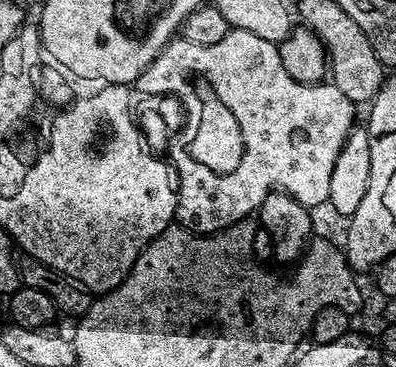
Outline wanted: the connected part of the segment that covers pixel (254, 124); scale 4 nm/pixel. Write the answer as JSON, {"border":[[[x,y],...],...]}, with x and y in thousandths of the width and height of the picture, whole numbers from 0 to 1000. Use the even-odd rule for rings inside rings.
{"border":[[[581,76],[573,95],[563,95],[563,106],[553,106],[553,117],[533,117],[530,123],[505,123],[503,117],[482,117],[465,106],[439,106],[417,125],[399,155],[371,180],[341,223],[341,243],[356,253],[437,253],[437,264],[455,270],[467,253],[497,253],[497,243],[487,243],[487,188],[497,199],[518,199],[518,210],[528,210],[528,221],[538,221],[538,243],[548,243],[548,253],[558,253],[558,275],[568,275],[568,286],[578,286],[578,297],[588,297],[588,308],[598,308],[598,330],[609,330],[604,360],[619,362],[619,439],[609,439],[609,460],[568,460],[568,395],[558,387],[568,373],[568,362],[543,362],[535,381],[545,387],[543,411],[538,417],[487,417],[487,392],[528,395],[533,379],[520,362],[505,362],[495,376],[487,360],[497,354],[497,286],[490,275],[475,275],[462,289],[465,305],[472,311],[467,330],[467,351],[444,354],[442,379],[429,381],[422,398],[422,428],[442,452],[442,480],[447,488],[447,586],[442,594],[444,610],[455,621],[490,638],[490,640],[548,640],[561,629],[576,627],[581,619],[609,608],[616,591],[629,591],[652,578],[664,553],[664,542],[674,529],[692,520],[715,520],[725,531],[735,531],[755,553],[798,564],[801,556],[823,545],[831,501],[836,499],[836,455],[846,455],[846,433],[856,433],[856,411],[866,401],[866,390],[876,379],[876,368],[896,349],[896,330],[891,330],[891,297],[896,297],[896,278],[876,270],[876,259],[866,259],[866,248],[856,248],[856,237],[846,237],[838,226],[783,226],[775,221],[747,221],[735,215],[735,204],[725,204],[725,183],[715,183],[710,169],[710,136],[697,120],[674,106],[654,106],[654,95],[634,95],[634,84],[614,84],[611,79]]]}

